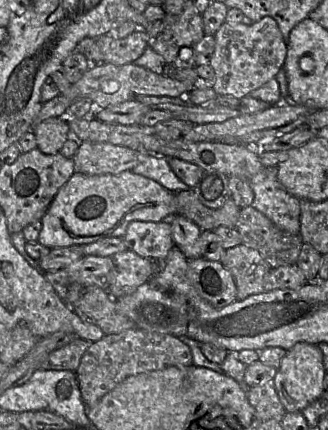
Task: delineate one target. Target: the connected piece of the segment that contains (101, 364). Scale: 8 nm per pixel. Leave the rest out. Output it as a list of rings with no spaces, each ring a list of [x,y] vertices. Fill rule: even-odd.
[[[139,328],[128,329],[116,334],[105,334],[100,340],[92,342],[83,354],[75,375],[81,398],[86,408],[93,407],[106,393],[125,378],[169,366],[188,367],[193,365],[190,348],[179,337]]]

